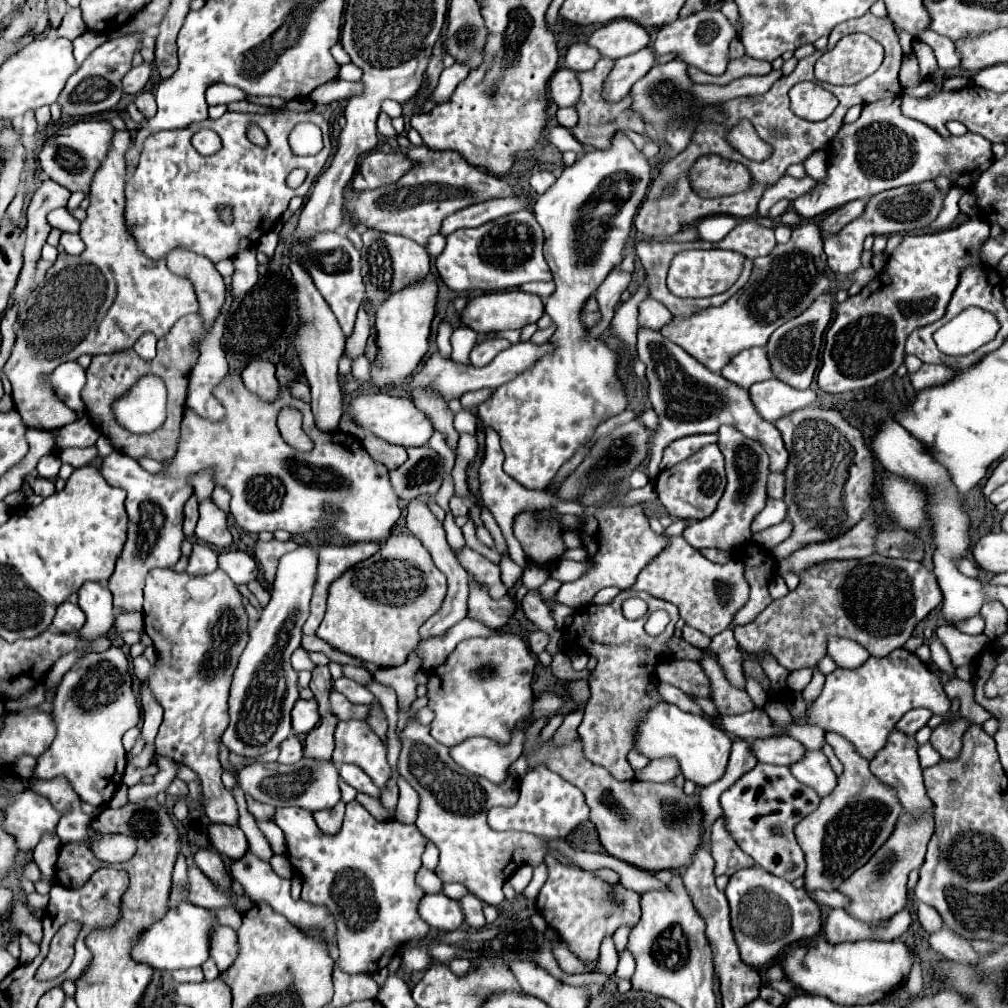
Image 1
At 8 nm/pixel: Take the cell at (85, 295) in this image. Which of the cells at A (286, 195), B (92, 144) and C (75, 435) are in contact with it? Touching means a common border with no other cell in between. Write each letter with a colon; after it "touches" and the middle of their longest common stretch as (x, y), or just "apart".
A: touches (130, 232)
B: touches (101, 163)
C: touches (69, 423)

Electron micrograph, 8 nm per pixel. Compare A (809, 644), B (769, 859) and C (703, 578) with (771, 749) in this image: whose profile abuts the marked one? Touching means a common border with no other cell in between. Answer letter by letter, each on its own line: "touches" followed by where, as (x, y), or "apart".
A: apart
B: touches (773, 764)
C: apart

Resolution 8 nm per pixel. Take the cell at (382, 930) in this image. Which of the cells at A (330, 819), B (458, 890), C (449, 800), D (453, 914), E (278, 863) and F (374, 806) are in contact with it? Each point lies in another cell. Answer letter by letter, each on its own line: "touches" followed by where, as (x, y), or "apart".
A: touches (327, 832)
B: apart
C: touches (422, 831)
D: touches (420, 913)
E: touches (290, 863)
F: touches (370, 812)

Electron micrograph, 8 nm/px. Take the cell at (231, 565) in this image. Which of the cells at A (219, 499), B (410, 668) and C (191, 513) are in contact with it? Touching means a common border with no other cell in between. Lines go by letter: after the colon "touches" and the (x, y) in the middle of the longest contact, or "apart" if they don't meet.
A: apart
B: apart
C: apart

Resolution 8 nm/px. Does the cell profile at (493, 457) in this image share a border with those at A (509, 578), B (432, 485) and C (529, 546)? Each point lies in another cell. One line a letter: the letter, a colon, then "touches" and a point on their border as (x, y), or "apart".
A: touches (514, 561)
B: apart
C: touches (516, 537)

